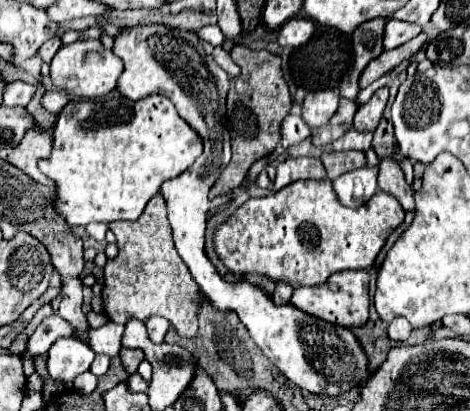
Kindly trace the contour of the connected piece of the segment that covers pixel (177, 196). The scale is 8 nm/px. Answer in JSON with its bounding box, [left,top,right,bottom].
[112,25,368,395]

